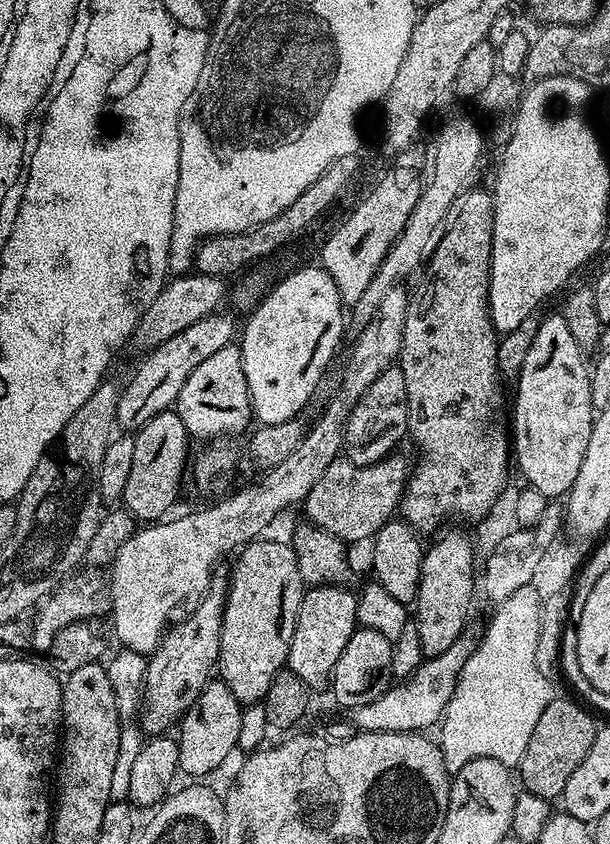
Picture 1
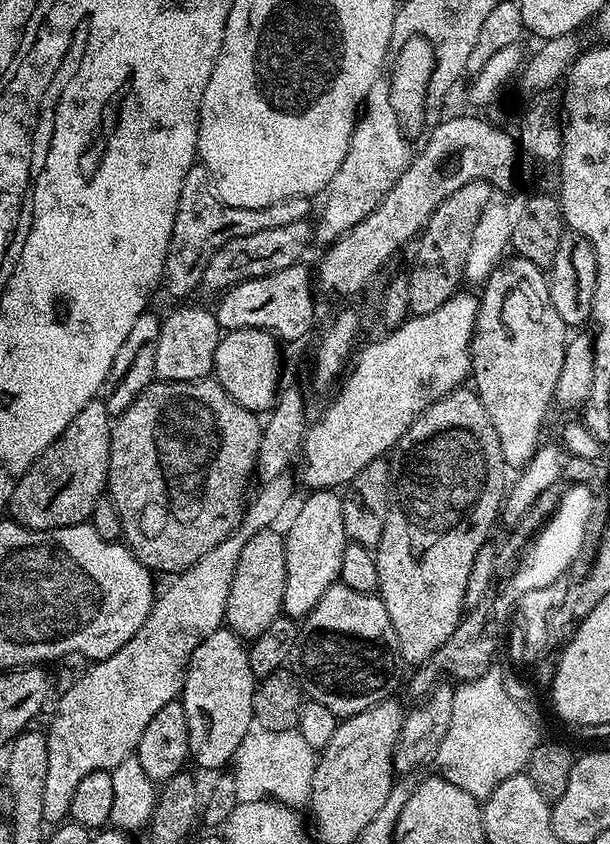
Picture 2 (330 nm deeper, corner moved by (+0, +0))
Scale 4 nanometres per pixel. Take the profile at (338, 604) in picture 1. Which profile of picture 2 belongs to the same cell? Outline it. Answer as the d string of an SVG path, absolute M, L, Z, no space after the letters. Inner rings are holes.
M312 490L304 505L296 508L294 526L283 535L286 546L286 590L283 615L303 618L318 606L318 598L340 579L342 554L346 554L349 538L342 526L342 499L332 490Z

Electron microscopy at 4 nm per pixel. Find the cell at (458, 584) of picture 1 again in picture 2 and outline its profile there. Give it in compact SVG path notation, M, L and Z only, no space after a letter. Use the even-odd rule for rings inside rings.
M461 386L450 394L446 394L438 402L434 402L422 413L418 419L406 430L395 449L396 464L394 460L395 480L391 492L388 494L388 513L386 514L386 530L382 530L382 542L374 549L376 553L376 565L378 566L378 582L380 583L378 595L380 601L386 606L386 614L390 614L390 622L394 622L394 634L398 634L398 646L400 655L405 665L420 666L431 660L432 655L441 648L454 634L454 630L460 625L466 609L466 581L470 579L470 566L474 566L474 558L478 558L478 550L489 543L492 527L502 512L502 505L506 495L506 480L504 484L504 472L506 465L502 458L502 446L498 442L498 430L494 430L494 422L490 422L490 414L486 414L486 406L482 406L480 397L471 387Z

